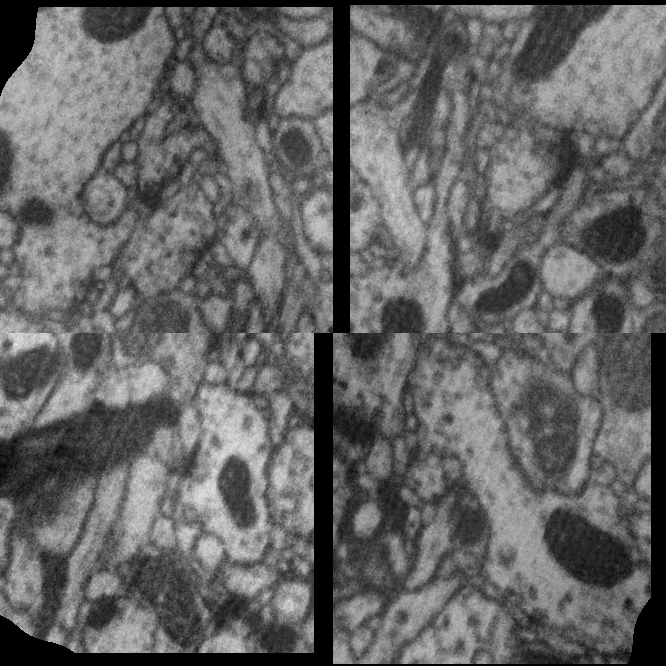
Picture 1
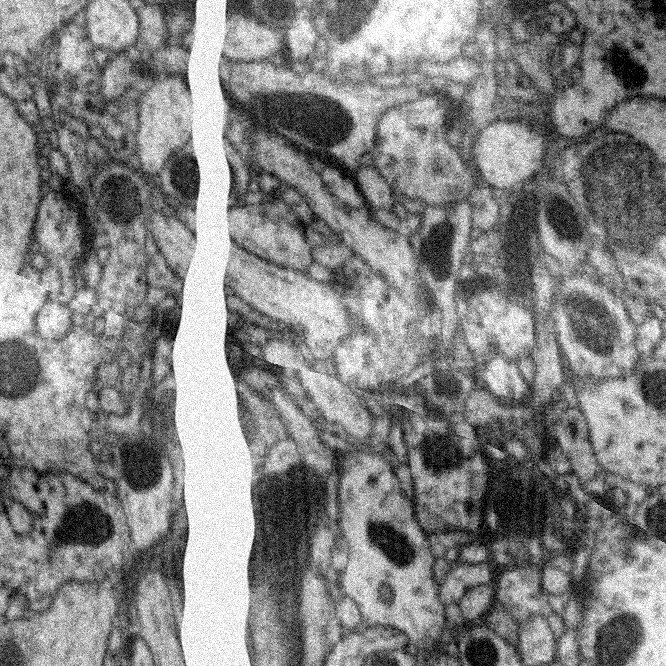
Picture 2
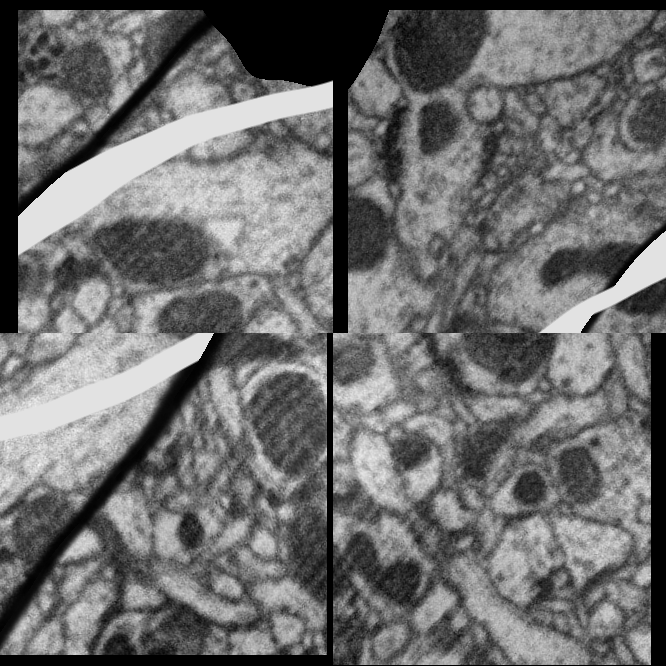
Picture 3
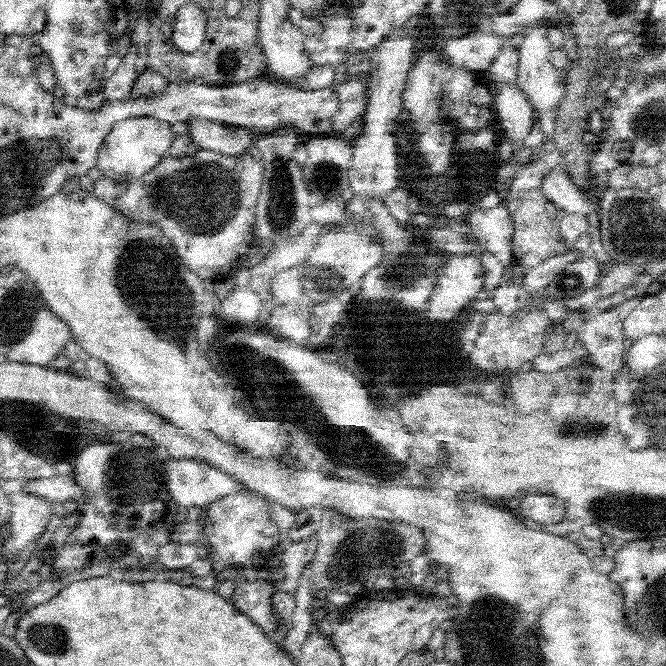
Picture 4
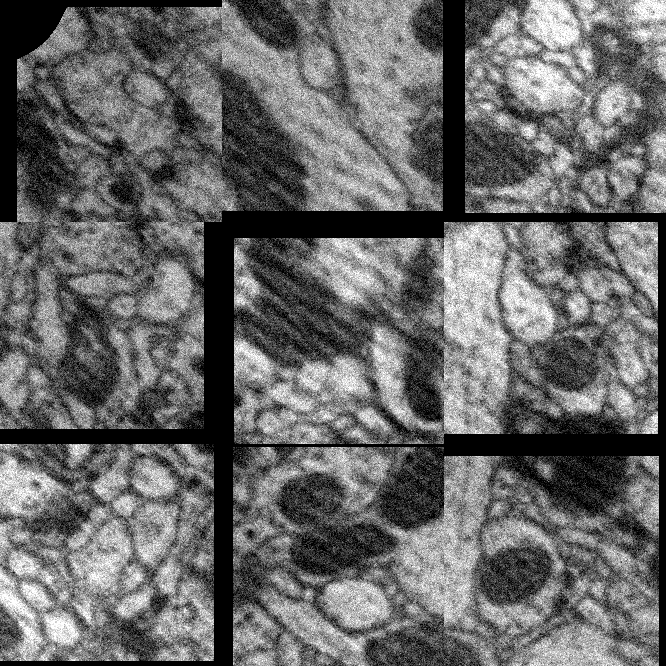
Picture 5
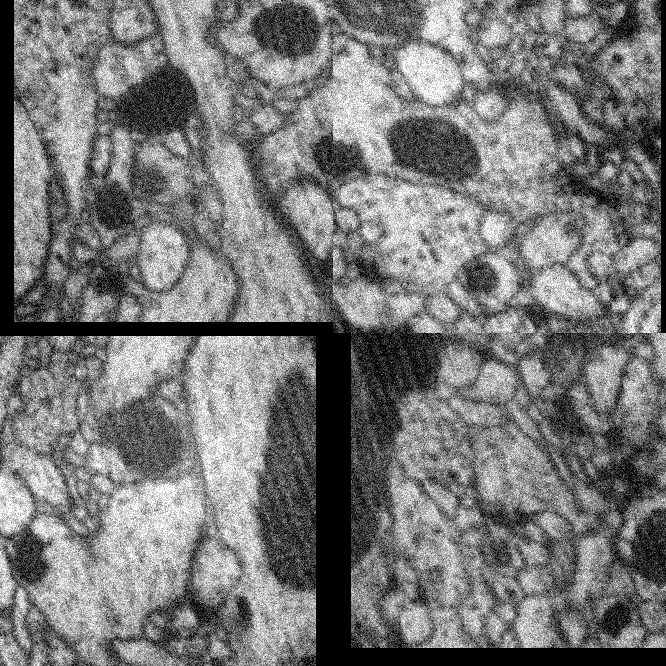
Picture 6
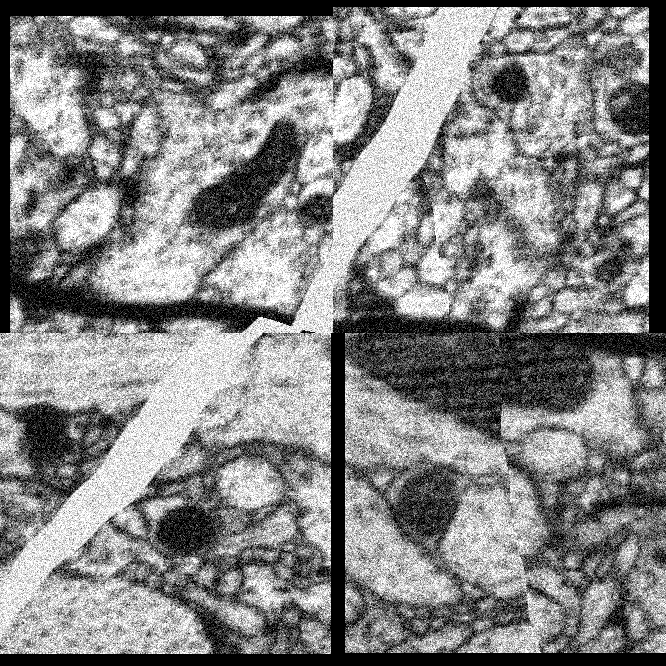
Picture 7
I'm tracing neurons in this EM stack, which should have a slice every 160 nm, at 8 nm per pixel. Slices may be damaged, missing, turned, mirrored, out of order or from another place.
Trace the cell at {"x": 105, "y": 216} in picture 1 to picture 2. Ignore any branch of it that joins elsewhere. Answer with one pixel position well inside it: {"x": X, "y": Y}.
{"x": 54, "y": 321}

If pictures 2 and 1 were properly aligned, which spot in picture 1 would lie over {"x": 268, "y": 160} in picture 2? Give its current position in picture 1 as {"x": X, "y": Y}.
{"x": 371, "y": 163}

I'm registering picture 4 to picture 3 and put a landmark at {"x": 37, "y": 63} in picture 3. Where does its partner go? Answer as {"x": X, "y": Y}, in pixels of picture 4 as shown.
{"x": 139, "y": 514}

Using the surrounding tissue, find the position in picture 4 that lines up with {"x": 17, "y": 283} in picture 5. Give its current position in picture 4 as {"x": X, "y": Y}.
{"x": 553, "y": 145}

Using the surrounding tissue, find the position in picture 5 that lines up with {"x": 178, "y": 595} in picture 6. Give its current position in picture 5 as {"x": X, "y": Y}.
{"x": 343, "y": 28}

